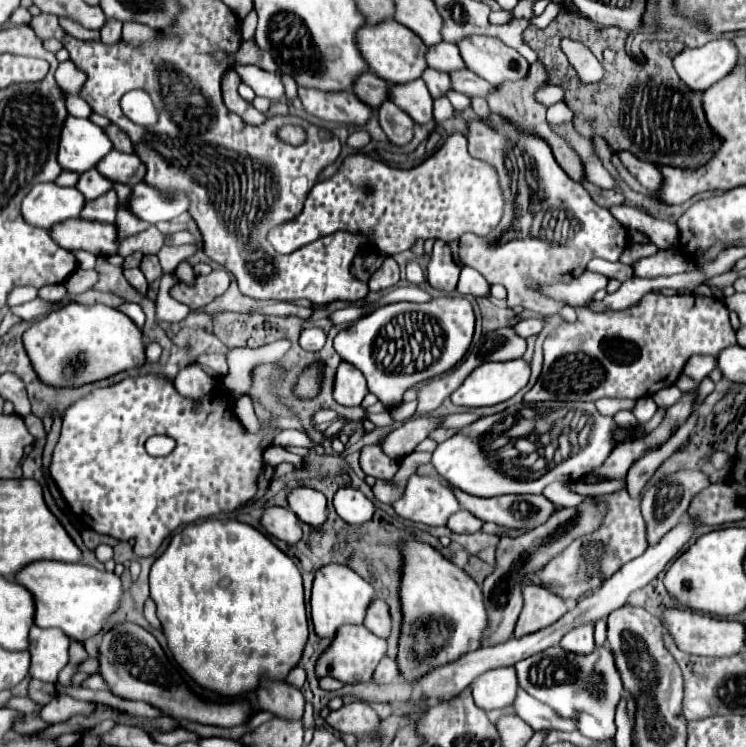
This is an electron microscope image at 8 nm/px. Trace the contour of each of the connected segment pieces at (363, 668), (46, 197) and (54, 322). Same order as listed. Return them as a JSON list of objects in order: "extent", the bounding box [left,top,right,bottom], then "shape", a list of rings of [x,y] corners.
[{"extent":[317,625,387,683],"shape":[[[345,625],[331,647],[319,657],[317,661],[317,675],[325,677],[331,675],[343,683],[359,683],[359,681],[369,681],[373,677],[375,667],[387,653],[387,641],[375,637],[371,631],[367,631],[363,625]]]},{"extent":[21,183,85,229],"shape":[[[39,183],[35,185],[35,189],[31,189],[31,193],[23,199],[21,205],[21,213],[25,217],[27,223],[35,225],[35,227],[43,227],[43,229],[51,229],[57,223],[63,223],[67,219],[77,219],[81,217],[85,205],[85,197],[83,193],[79,193],[77,189],[69,189],[69,187],[59,187],[57,183]]]},{"extent":[23,305,145,387],"shape":[[[107,305],[63,307],[31,323],[23,345],[41,381],[53,387],[77,387],[107,379],[119,371],[145,363],[145,345],[137,325],[119,309]]]}]

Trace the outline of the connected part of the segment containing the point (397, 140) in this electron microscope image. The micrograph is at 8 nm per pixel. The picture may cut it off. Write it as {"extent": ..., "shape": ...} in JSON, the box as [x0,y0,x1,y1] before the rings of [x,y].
{"extent":[377,101,415,145],"shape":[[[393,101],[383,105],[383,109],[379,109],[377,115],[379,115],[381,129],[385,131],[385,135],[391,143],[407,145],[413,139],[415,121],[403,109],[399,109]]]}

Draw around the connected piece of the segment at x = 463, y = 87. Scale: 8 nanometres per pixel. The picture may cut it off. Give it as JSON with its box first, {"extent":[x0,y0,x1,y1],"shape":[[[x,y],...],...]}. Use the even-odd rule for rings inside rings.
{"extent":[451,69,495,99],"shape":[[[469,69],[459,71],[459,73],[451,73],[451,81],[455,83],[455,91],[465,93],[467,97],[487,99],[491,93],[495,93],[493,85],[489,85],[487,81],[483,81],[481,77],[477,77],[475,73],[471,73]]]}

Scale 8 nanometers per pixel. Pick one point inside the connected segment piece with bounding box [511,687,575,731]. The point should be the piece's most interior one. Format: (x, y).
(536, 714)

